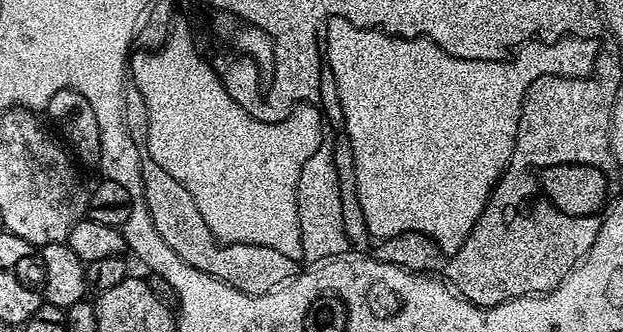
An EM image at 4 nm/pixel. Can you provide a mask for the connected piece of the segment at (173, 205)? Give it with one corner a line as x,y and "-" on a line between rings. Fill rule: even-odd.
146,161
142,164
141,181
144,185
145,204
149,216
161,239
181,260
187,261
194,269
215,276
221,283
228,284
235,291
244,292
246,283
234,283
234,243
218,245
217,239
196,209
188,189
165,172
160,165

